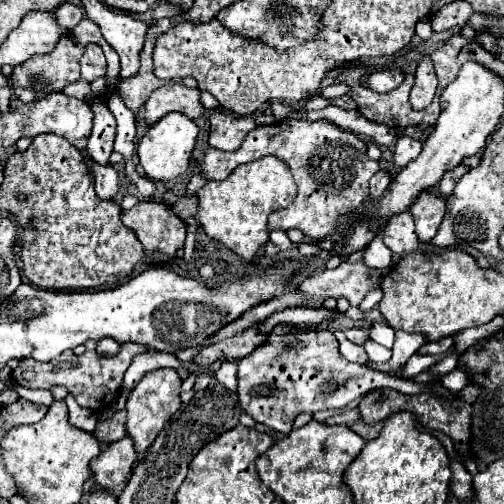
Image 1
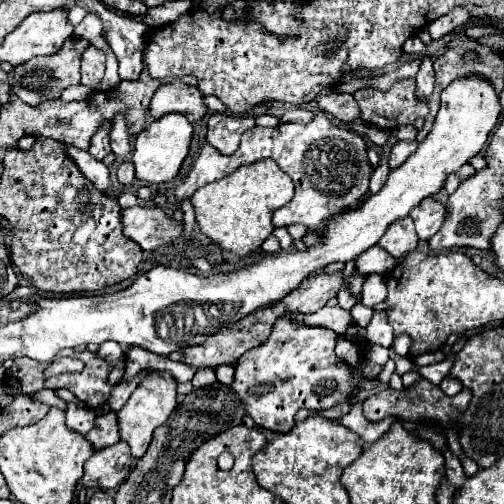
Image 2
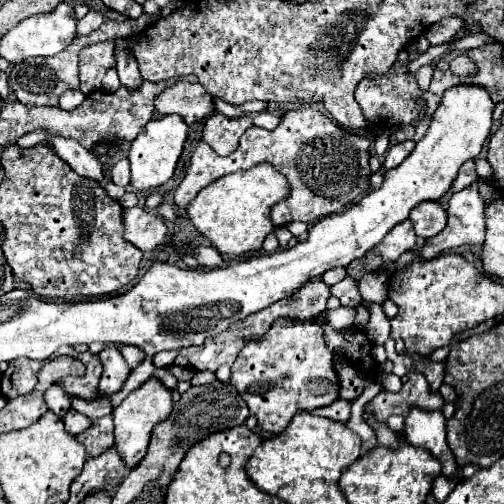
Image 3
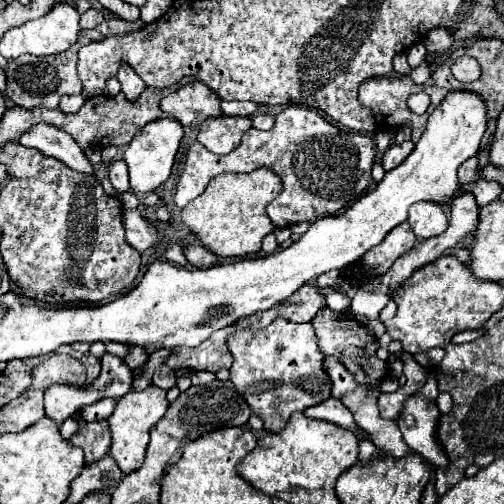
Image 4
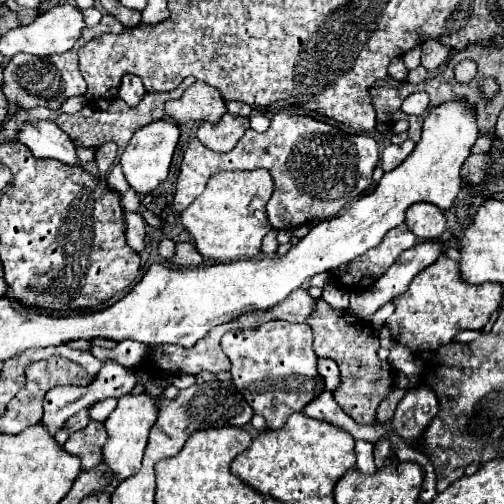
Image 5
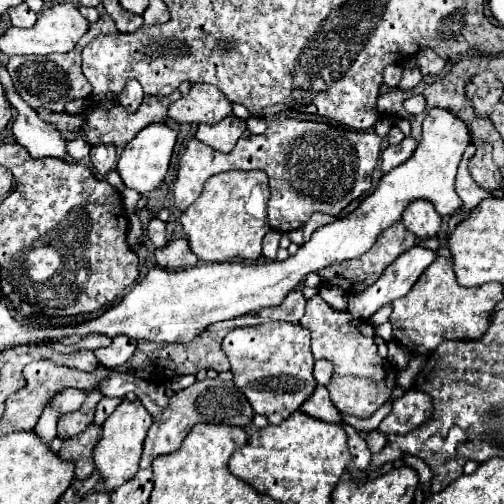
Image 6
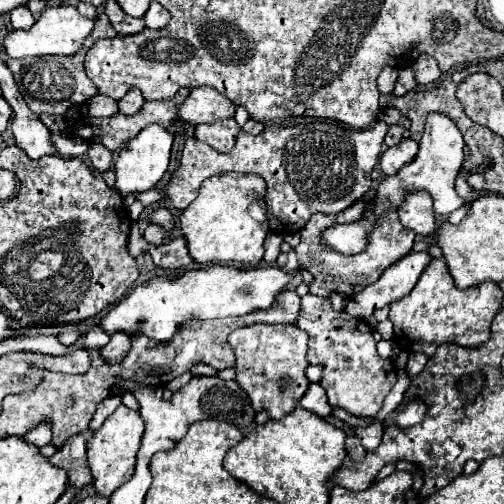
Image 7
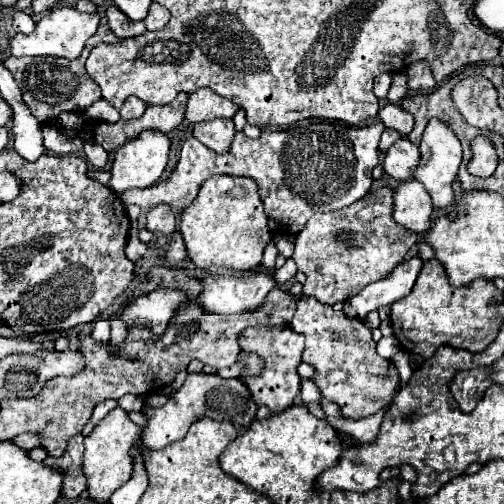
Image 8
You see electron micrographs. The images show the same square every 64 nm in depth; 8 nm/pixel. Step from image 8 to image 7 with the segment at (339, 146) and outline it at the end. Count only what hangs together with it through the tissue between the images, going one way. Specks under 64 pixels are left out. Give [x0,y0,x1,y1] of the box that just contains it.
[134,120,388,234]

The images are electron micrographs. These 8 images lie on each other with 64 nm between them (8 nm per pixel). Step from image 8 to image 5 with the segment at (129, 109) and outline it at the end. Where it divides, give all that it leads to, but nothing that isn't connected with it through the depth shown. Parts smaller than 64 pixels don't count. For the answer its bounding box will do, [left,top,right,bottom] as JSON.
[118,76,146,108]

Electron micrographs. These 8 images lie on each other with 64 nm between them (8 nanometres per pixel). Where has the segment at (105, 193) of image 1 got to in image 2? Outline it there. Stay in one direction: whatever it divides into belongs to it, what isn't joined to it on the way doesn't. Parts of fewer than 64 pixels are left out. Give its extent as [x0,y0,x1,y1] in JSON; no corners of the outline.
[64,144,110,192]

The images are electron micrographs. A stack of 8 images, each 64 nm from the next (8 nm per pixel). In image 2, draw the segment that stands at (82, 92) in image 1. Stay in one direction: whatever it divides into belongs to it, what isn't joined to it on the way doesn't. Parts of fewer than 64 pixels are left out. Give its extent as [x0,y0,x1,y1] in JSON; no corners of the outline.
[60,84,90,102]

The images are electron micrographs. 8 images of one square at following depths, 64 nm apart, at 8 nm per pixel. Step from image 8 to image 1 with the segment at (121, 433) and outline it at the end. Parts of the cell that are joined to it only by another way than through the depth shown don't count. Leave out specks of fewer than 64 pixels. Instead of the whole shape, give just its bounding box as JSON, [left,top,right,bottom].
[126,368,182,452]

